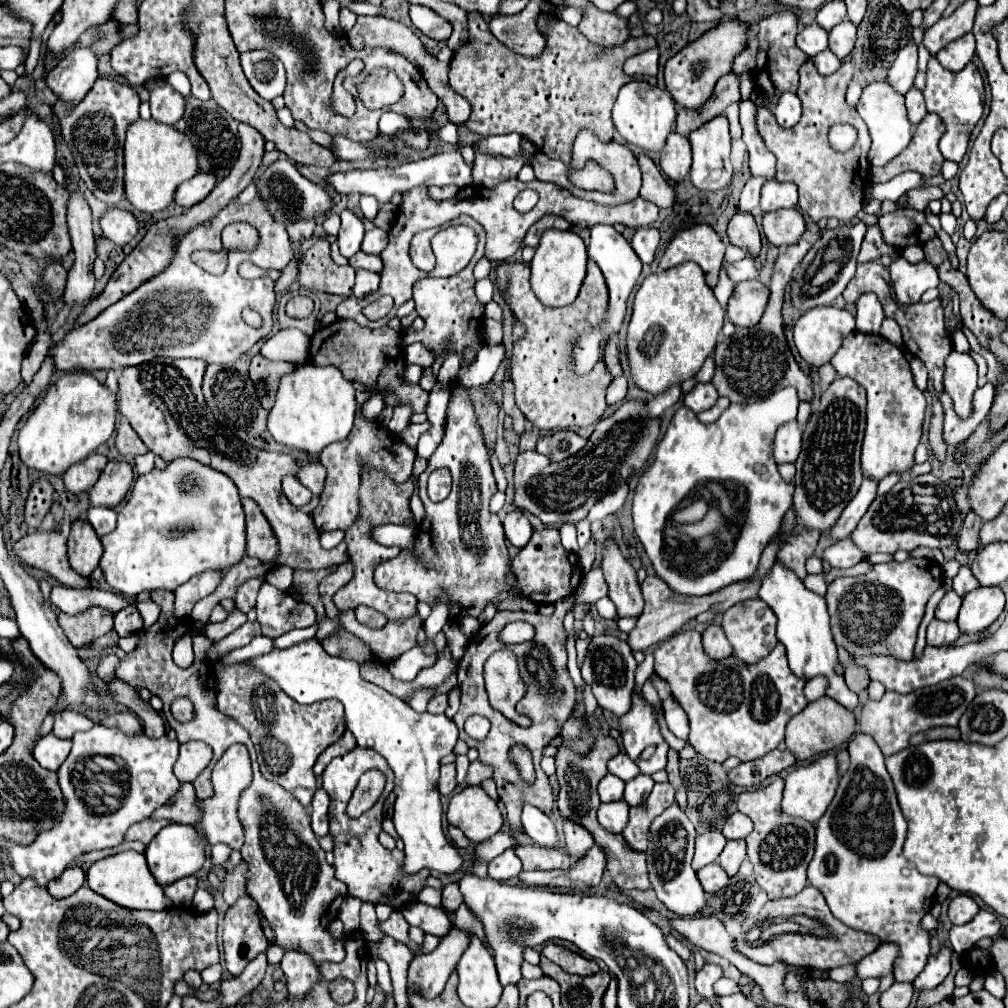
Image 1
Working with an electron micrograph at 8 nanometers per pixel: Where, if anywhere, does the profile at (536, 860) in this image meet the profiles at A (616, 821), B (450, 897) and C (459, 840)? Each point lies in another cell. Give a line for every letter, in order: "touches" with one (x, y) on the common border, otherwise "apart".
A: apart
B: apart
C: apart

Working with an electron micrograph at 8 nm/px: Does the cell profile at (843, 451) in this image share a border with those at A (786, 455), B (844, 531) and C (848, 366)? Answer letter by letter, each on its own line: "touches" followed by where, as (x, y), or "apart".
A: touches (800, 445)
B: touches (844, 507)
C: touches (865, 418)

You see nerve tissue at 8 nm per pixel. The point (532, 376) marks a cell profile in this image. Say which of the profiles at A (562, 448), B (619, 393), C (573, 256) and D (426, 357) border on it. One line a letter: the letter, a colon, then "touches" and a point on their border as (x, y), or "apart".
A: touches (559, 430)
B: touches (605, 393)
C: touches (550, 305)
D: apart

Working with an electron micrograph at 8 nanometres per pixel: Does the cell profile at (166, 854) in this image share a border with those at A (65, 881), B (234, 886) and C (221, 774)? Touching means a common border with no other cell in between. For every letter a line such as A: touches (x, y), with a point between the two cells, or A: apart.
A: apart
B: apart
C: touches (202, 832)

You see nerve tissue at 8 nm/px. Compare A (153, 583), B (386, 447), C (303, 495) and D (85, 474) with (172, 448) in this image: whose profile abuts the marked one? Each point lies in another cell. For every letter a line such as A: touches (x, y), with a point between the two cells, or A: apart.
A: touches (205, 465)
B: touches (314, 525)
C: touches (285, 494)
D: apart

